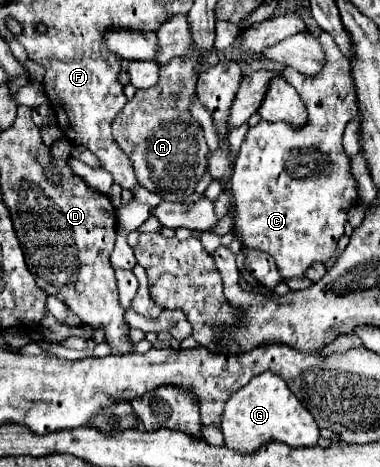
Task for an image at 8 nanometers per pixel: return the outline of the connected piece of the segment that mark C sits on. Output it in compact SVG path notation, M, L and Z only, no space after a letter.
M320 33L322 47L328 47L328 59L322 71L316 77L302 75L294 67L284 67L282 77L300 93L308 119L304 127L292 127L290 123L268 123L260 121L258 125L250 127L240 155L234 163L232 173L232 193L236 203L236 233L252 251L264 251L274 257L282 279L300 277L304 271L316 261L328 261L336 251L336 241L344 233L346 215L350 205L358 203L358 187L352 175L350 155L342 147L342 135L348 121L358 115L356 107L356 89L350 75L348 59L336 49L336 43L328 33Z

